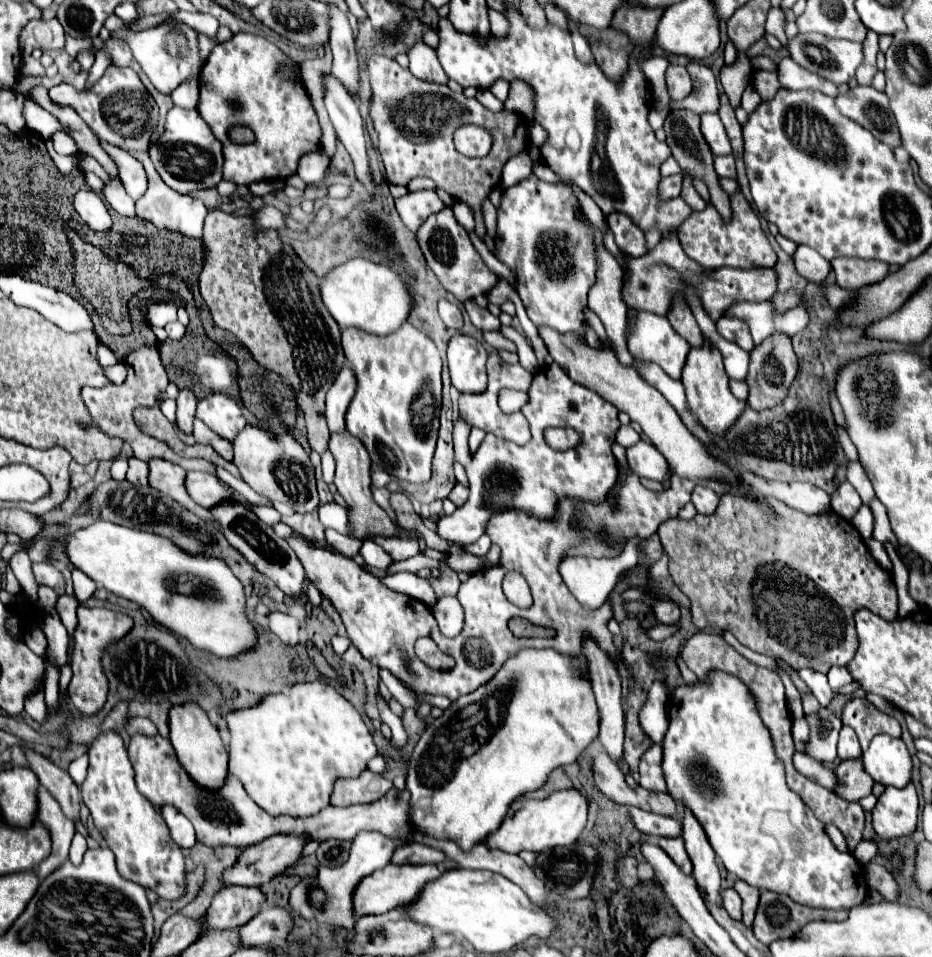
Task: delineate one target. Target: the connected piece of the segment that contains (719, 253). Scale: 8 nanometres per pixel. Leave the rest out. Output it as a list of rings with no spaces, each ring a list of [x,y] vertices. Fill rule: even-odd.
[[[741,190],[729,198],[731,198],[731,210],[733,210],[733,218],[729,222],[721,218],[715,206],[707,204],[705,210],[693,212],[693,216],[689,216],[689,220],[685,220],[679,226],[679,240],[681,240],[685,254],[691,260],[695,260],[703,270],[713,270],[713,268],[723,268],[723,266],[731,266],[731,268],[761,268],[761,266],[771,268],[775,266],[777,254],[773,252],[757,214],[749,206]]]

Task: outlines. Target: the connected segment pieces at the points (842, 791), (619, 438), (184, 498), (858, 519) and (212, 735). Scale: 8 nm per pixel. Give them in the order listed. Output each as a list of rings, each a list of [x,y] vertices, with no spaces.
[[[845,760],[833,772],[837,778],[837,786],[833,792],[843,800],[857,802],[871,794],[873,780],[865,776],[865,770],[861,768],[861,760]]]
[[[621,425],[616,434],[616,442],[624,448],[631,447],[641,440],[639,433],[637,433],[631,425]]]
[[[149,460],[149,484],[155,490],[171,496],[175,502],[179,502],[181,506],[185,506],[189,512],[197,514],[201,520],[217,524],[215,516],[209,510],[205,510],[199,504],[195,504],[191,500],[191,496],[187,494],[187,488],[185,488],[185,470],[181,466],[171,464],[167,460]]]
[[[863,504],[857,514],[851,518],[851,524],[859,530],[859,534],[863,536],[863,540],[871,538],[871,530],[873,530],[873,516],[869,516],[869,508]]]
[[[185,704],[185,706],[173,706],[169,712],[169,728],[171,728],[171,744],[175,748],[177,760],[181,768],[189,774],[189,778],[203,790],[219,790],[225,784],[227,778],[227,750],[223,746],[223,740],[219,732],[211,726],[209,718],[197,704]]]

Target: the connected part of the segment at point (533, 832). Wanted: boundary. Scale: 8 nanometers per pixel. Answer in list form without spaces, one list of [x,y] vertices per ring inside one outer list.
[[[571,788],[571,790],[557,790],[545,800],[519,800],[513,806],[515,808],[507,812],[499,830],[487,836],[489,848],[503,850],[509,854],[519,854],[523,850],[541,852],[545,848],[573,844],[587,824],[589,800],[579,790]]]

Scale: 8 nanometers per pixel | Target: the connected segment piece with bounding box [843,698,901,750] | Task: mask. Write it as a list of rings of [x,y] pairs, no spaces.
[[[853,698],[847,702],[843,710],[843,724],[851,726],[857,732],[863,750],[877,734],[889,734],[893,738],[901,736],[899,722],[893,716],[875,708],[867,698]]]

